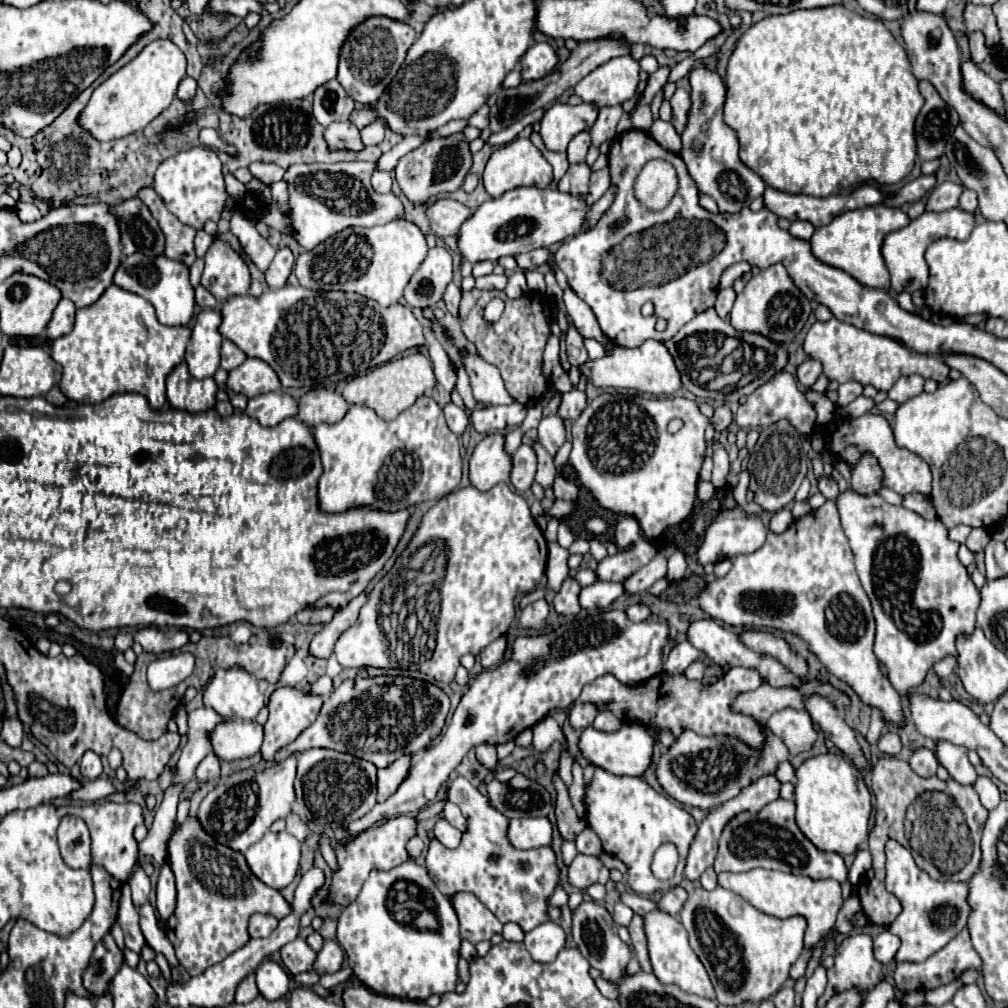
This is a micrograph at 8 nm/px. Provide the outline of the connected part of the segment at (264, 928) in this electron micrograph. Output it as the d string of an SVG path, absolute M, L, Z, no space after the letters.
M254 913L250 917L250 923L248 923L248 931L250 931L250 937L268 937L278 925L278 919L272 917L272 915L264 915L264 913Z

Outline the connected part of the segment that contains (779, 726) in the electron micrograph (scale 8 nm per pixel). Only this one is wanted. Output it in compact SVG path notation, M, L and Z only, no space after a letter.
M786 707L778 713L774 713L766 723L778 737L784 739L790 753L802 753L812 747L816 741L816 731L812 725L812 719L806 711L798 711L792 707Z

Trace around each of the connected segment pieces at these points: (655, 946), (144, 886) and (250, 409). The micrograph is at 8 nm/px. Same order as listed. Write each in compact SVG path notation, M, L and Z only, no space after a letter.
M652 911L644 917L644 929L646 929L646 937L648 937L648 951L650 951L654 975L664 985L674 983L686 993L706 997L706 999L716 999L710 977L708 977L704 965L700 963L700 959L696 957L696 953L692 951L692 947L688 945L688 933L676 917L670 917L662 911Z
M138 867L138 871L132 875L130 879L130 889L132 889L132 903L134 907L140 907L148 901L148 893L150 893L150 879L144 873L142 867Z
M274 391L274 393L252 397L246 407L246 415L256 419L264 427L274 427L282 419L294 417L296 413L298 413L298 401L284 391Z

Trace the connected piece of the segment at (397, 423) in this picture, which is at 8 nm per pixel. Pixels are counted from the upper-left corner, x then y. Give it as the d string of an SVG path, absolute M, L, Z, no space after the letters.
M420 395L416 403L402 411L394 421L378 419L378 415L364 405L352 405L342 421L334 425L318 425L314 429L314 439L318 443L324 467L324 475L318 483L318 499L320 509L326 513L342 513L354 505L372 505L384 511L400 511L420 501L442 499L444 495L452 493L462 479L460 439L448 429L442 409L430 395Z

